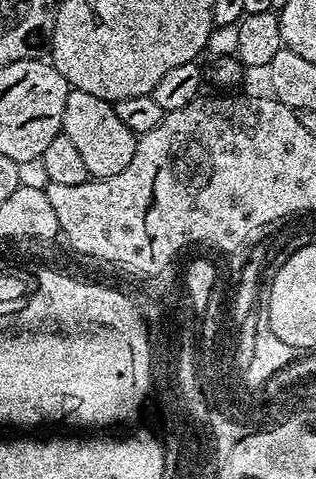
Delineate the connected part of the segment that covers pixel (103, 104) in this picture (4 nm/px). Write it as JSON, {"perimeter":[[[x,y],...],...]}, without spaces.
{"perimeter":[[[69,89],[66,108],[62,112],[62,133],[78,148],[92,178],[118,176],[134,156],[138,135],[115,114],[113,103],[105,98],[90,96],[90,92]]]}

